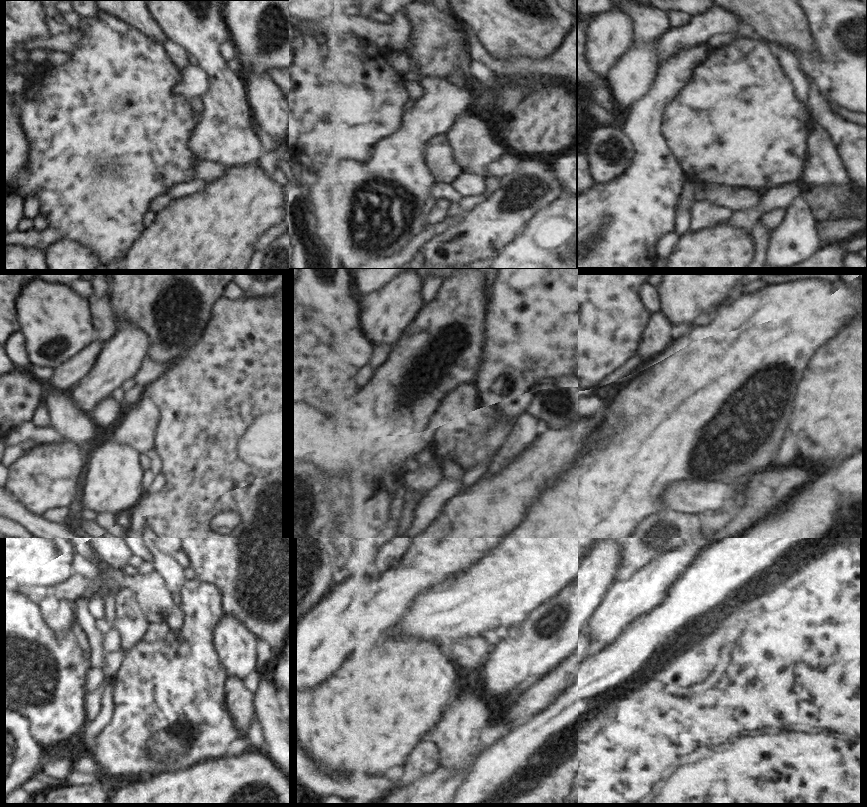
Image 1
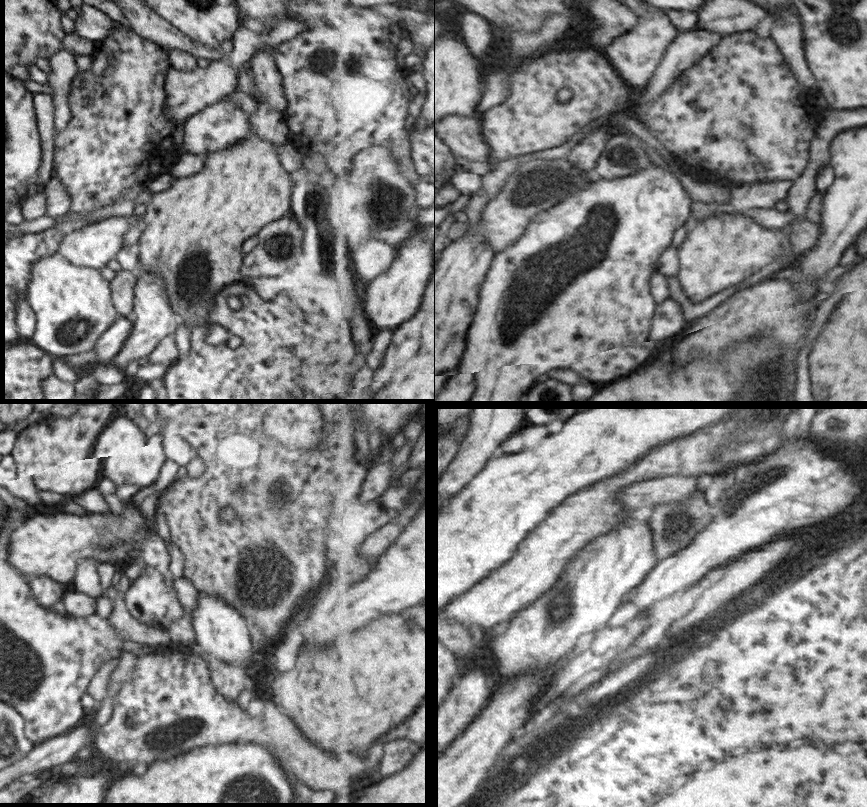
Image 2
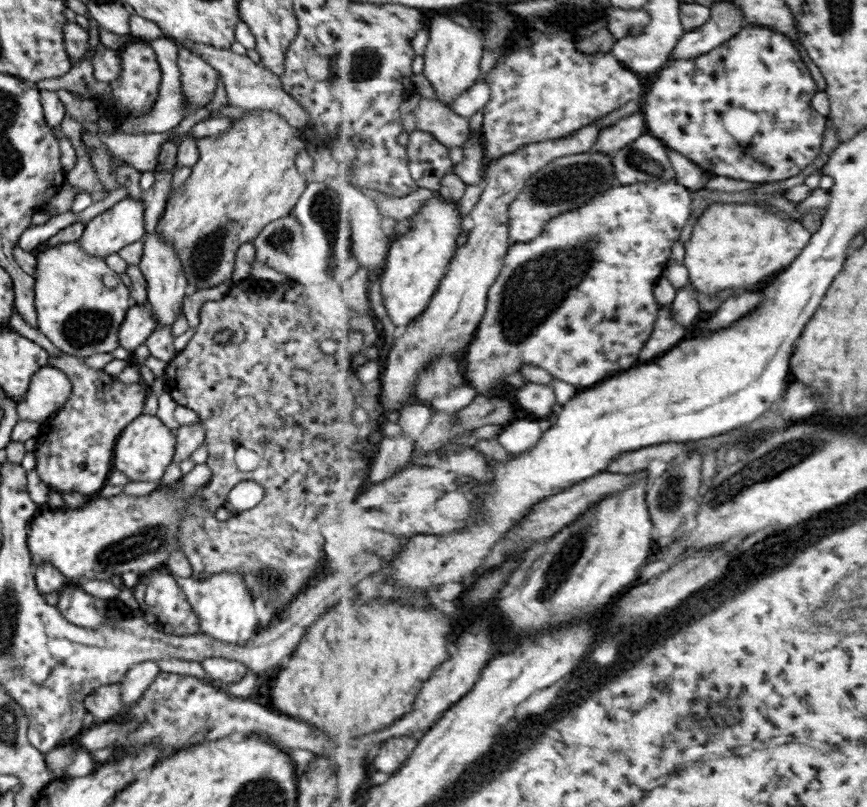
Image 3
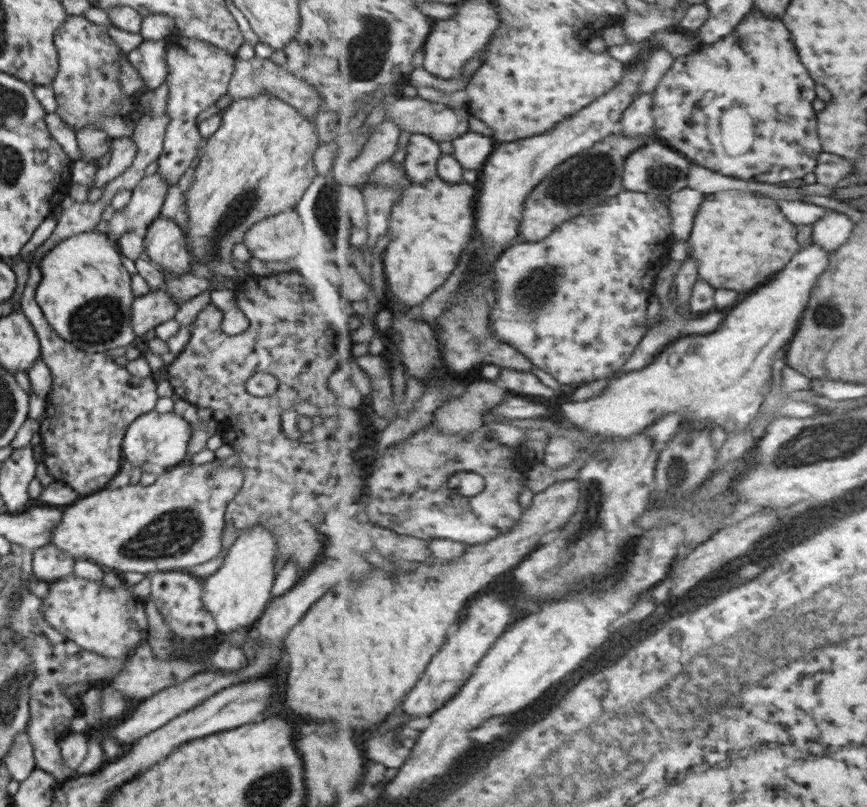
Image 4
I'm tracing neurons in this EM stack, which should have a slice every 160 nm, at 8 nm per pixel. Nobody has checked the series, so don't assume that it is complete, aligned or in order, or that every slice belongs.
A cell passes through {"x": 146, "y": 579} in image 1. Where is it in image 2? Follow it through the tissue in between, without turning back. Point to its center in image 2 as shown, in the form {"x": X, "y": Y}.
{"x": 152, "y": 601}

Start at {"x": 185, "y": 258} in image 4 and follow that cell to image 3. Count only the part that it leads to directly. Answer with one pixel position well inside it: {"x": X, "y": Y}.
{"x": 166, "y": 282}

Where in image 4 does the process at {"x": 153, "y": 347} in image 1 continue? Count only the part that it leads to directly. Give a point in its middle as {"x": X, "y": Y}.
{"x": 259, "y": 162}

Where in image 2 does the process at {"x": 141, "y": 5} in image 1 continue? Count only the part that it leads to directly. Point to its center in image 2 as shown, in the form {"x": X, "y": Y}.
{"x": 146, "y": 23}

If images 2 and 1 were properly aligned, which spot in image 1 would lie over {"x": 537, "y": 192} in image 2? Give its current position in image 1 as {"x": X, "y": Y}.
{"x": 534, "y": 194}

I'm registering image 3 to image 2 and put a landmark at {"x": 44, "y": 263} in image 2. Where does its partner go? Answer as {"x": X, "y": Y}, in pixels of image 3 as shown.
{"x": 47, "y": 266}

